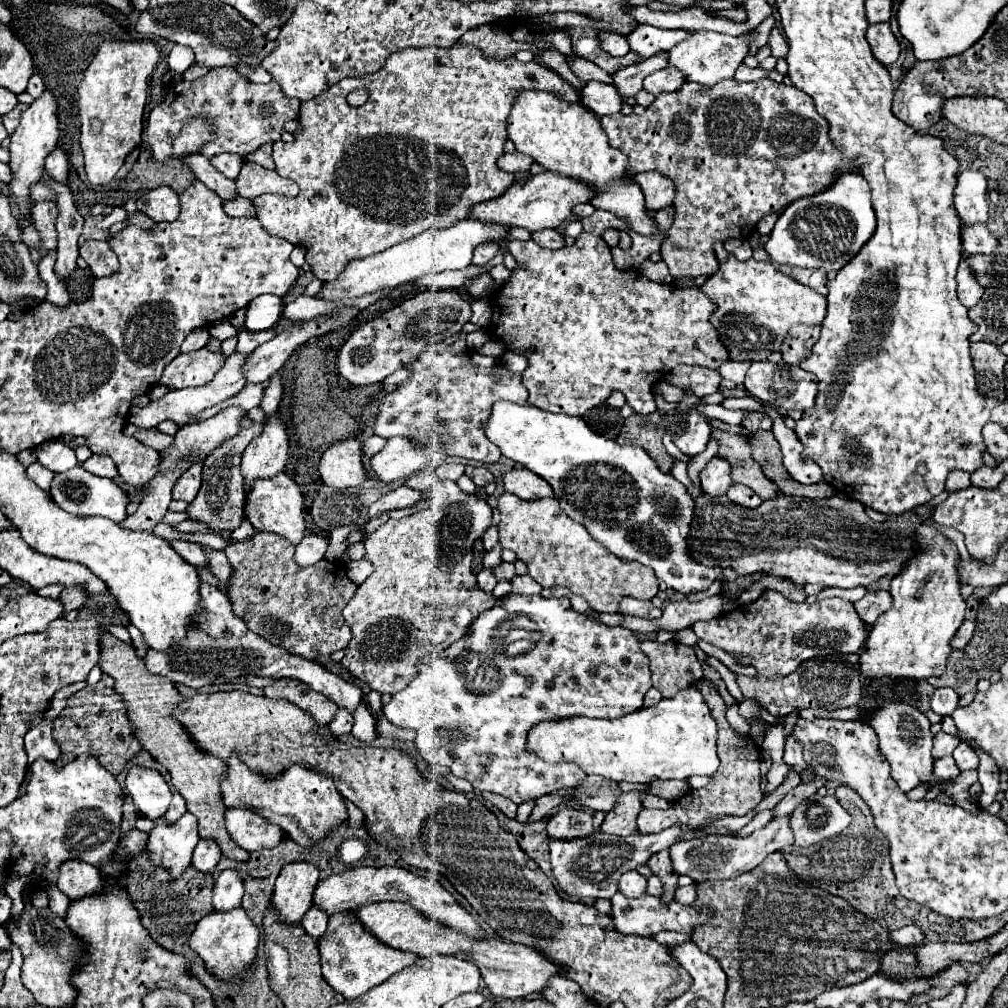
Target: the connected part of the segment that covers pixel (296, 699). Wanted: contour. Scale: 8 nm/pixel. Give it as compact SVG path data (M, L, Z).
M278 679L264 687L264 695L270 699L286 699L298 705L302 711L312 715L318 725L328 725L338 711L338 707L330 703L326 695L312 691L306 683L296 679Z

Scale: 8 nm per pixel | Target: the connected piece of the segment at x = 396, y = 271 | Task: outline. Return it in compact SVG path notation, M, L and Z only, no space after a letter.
M462 221L448 229L428 229L400 245L386 249L384 253L370 255L366 259L354 259L346 265L346 269L330 283L324 283L316 293L318 299L324 301L342 301L356 299L368 293L376 293L386 287L398 287L402 283L410 283L426 273L442 273L448 269L464 269L470 265L470 253L474 247L482 243L500 243L508 237L508 229L504 225L484 225L482 221Z

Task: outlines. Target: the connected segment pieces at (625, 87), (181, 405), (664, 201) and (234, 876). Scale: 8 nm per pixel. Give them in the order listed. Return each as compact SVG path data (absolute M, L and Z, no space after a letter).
M658 53L654 57L648 57L644 59L642 63L634 63L634 65L628 65L628 67L622 67L618 69L612 77L616 81L616 89L618 93L626 99L626 97L634 97L640 89L642 89L642 81L654 73L654 71L660 71L668 65L668 53Z
M234 353L234 355L226 357L222 369L204 387L188 387L188 389L168 391L164 397L160 397L156 401L150 401L146 407L132 407L128 421L132 425L136 425L136 427L158 427L166 419L174 421L178 427L188 425L190 419L196 417L196 415L200 415L204 409L210 409L210 407L214 407L214 405L218 405L218 403L222 403L222 401L238 395L246 387L246 377L242 373L242 367L244 367L246 359L248 359L248 355L242 355L242 353Z
M660 173L634 175L634 183L642 189L644 205L648 211L660 211L672 205L674 183L670 179L662 179Z
M224 871L214 883L214 911L236 909L242 903L244 885L236 871Z

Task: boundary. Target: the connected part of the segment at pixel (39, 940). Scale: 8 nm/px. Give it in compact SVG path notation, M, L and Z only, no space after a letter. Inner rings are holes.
M48 907L24 911L18 919L8 919L6 923L8 935L14 945L20 947L24 965L22 965L22 983L34 995L36 1003L44 1007L72 1007L76 999L76 989L70 985L70 977L74 973L74 955L80 953L82 943L70 929L64 919L54 915Z

